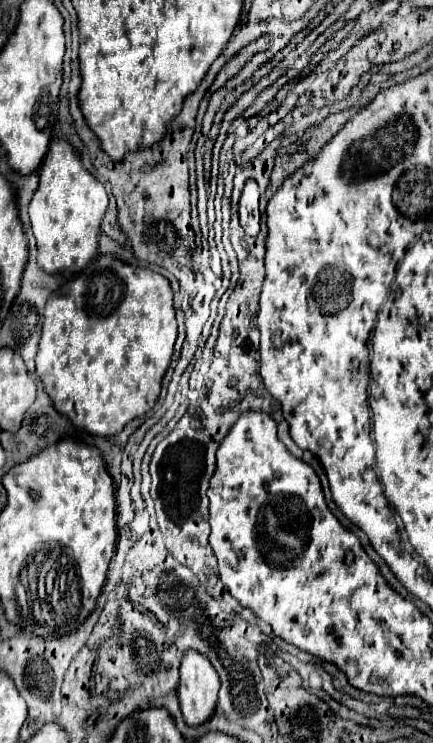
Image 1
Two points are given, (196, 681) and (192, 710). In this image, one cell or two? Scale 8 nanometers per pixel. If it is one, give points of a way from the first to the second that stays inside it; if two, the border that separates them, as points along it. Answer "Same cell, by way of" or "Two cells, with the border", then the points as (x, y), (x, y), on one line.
Same cell, by way of (189, 705)

